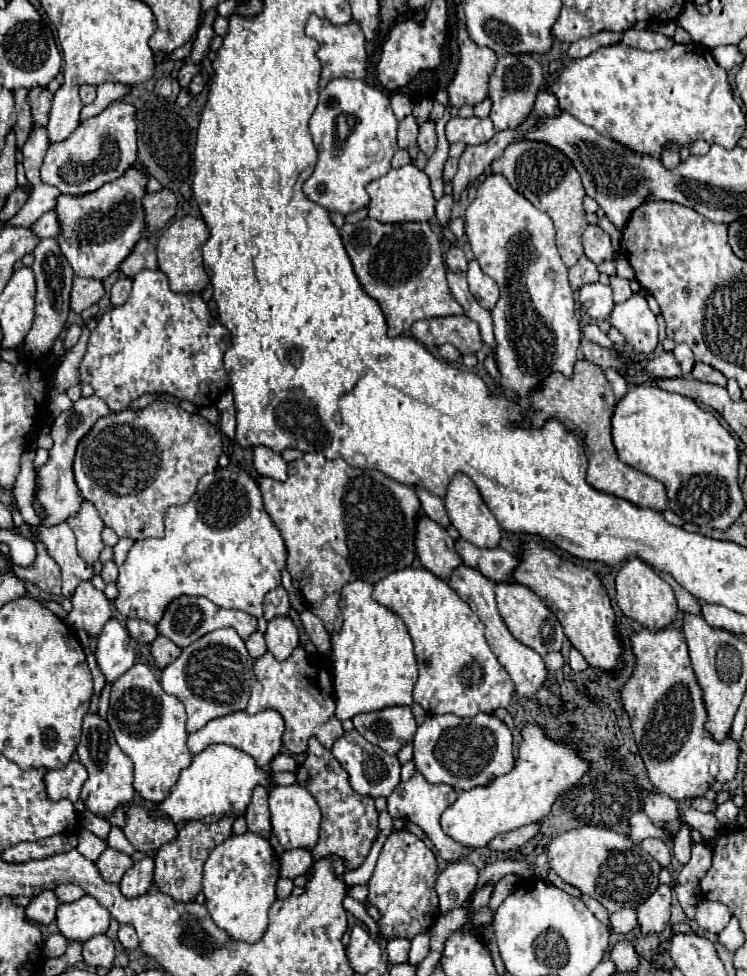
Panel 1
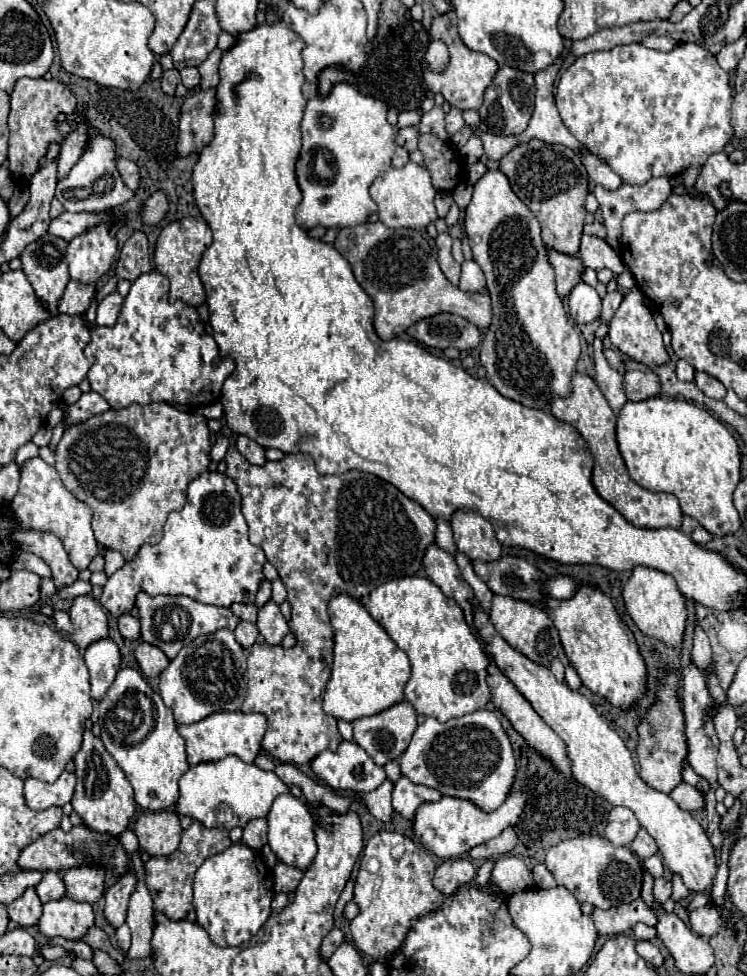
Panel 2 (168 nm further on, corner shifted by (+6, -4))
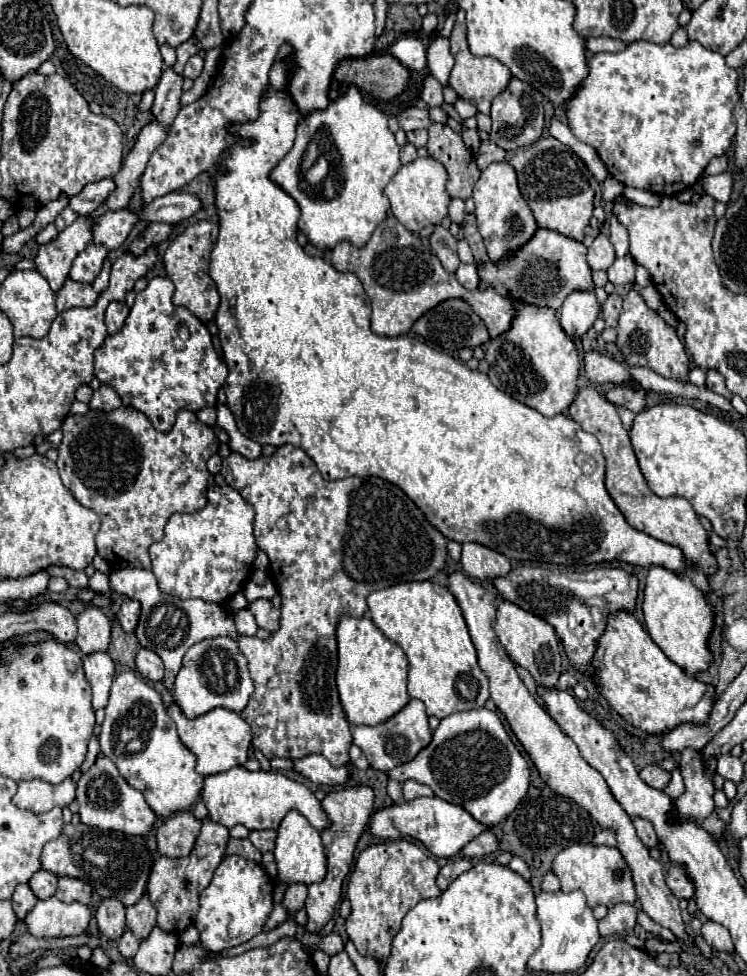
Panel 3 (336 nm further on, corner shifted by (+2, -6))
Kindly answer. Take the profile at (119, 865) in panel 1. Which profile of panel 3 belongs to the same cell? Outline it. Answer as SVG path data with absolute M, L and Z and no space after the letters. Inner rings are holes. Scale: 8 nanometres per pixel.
M59 877L59 887L57 887L55 897L65 903L79 901L87 905L91 901L91 885L73 877Z

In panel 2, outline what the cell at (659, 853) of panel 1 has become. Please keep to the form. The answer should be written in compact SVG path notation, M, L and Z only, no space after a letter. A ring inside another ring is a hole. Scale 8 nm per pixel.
M641 829L641 831L637 833L637 837L633 839L633 843L631 843L631 851L633 851L637 857L647 859L647 857L651 857L651 855L657 853L657 843L653 841L653 837L651 837L645 829Z

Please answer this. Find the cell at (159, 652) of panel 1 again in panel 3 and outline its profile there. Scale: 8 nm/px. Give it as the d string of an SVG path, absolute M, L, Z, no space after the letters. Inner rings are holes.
M141 649L137 653L137 671L149 679L149 681L161 681L163 679L163 673L165 673L165 667L163 667L163 661L161 657L157 657L157 653L153 653L151 649Z

